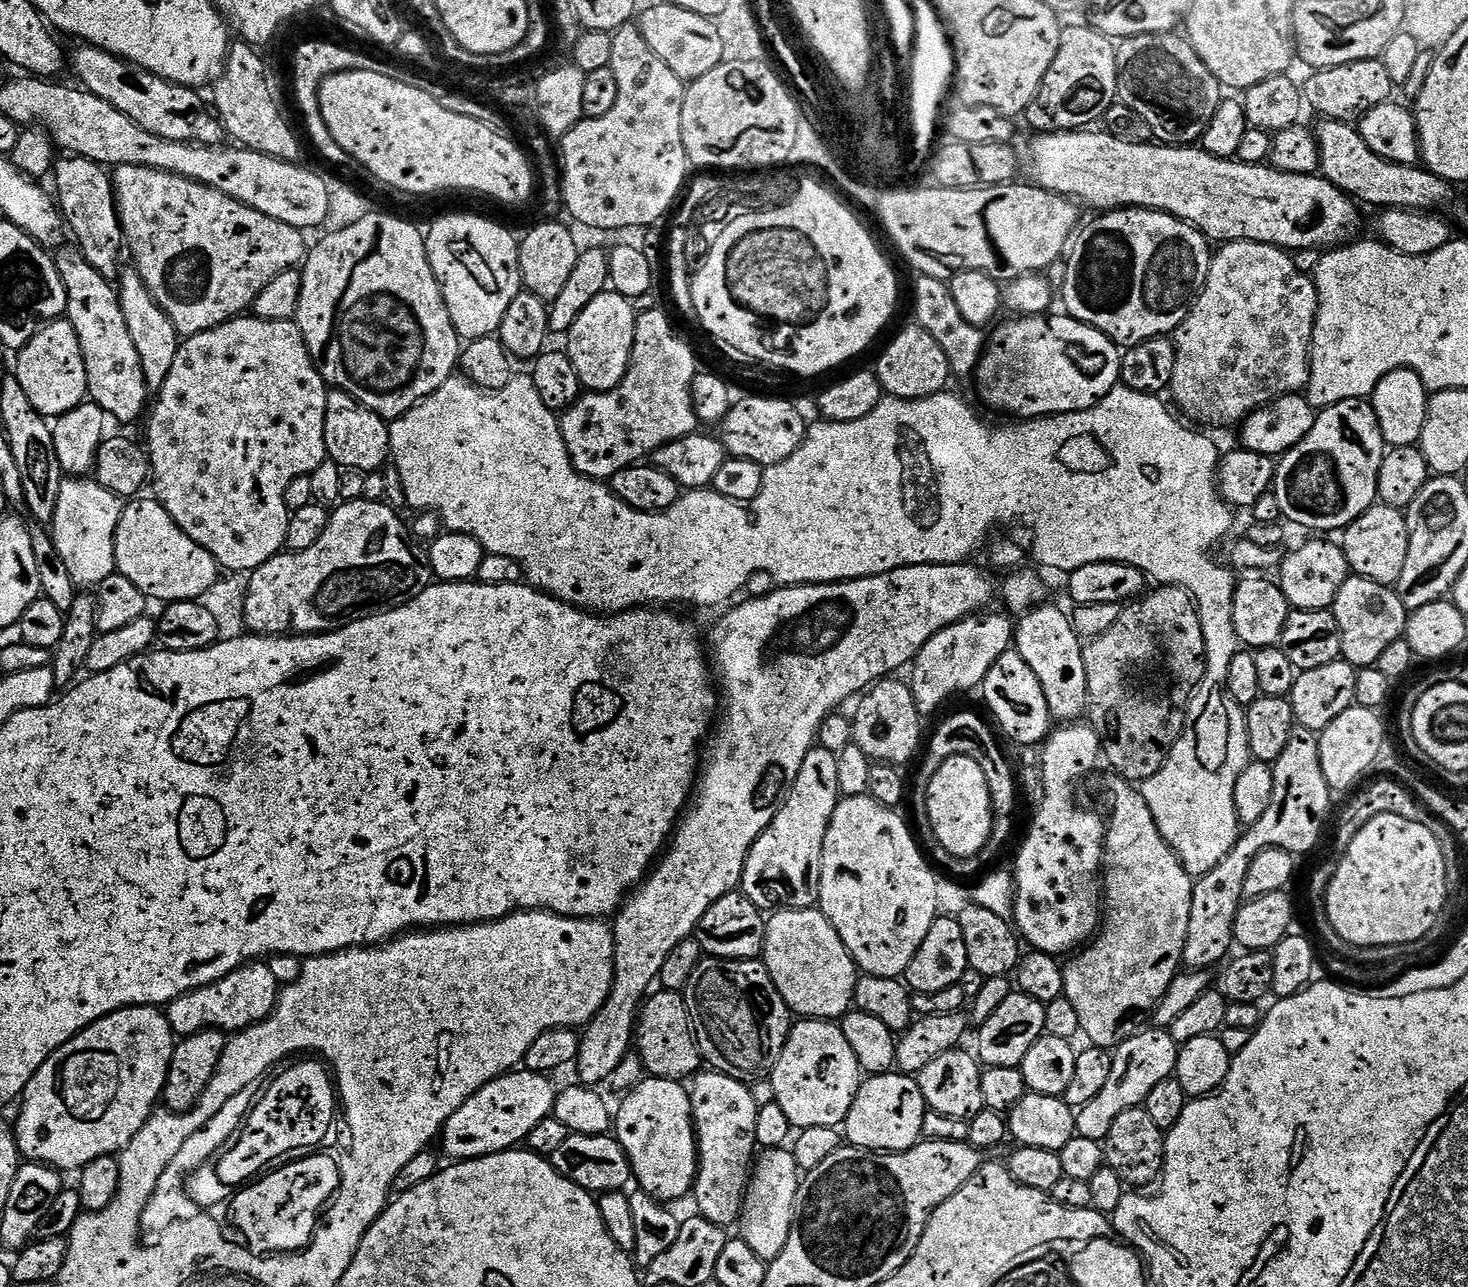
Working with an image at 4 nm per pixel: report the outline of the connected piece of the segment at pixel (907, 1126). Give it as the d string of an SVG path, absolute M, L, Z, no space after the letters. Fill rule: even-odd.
M893 1070L882 1076L869 1075L861 1083L860 1093L857 1094L854 1106L842 1128L846 1133L847 1143L856 1147L853 1149L883 1153L908 1152L921 1143L924 1120L929 1111L919 1079Z

